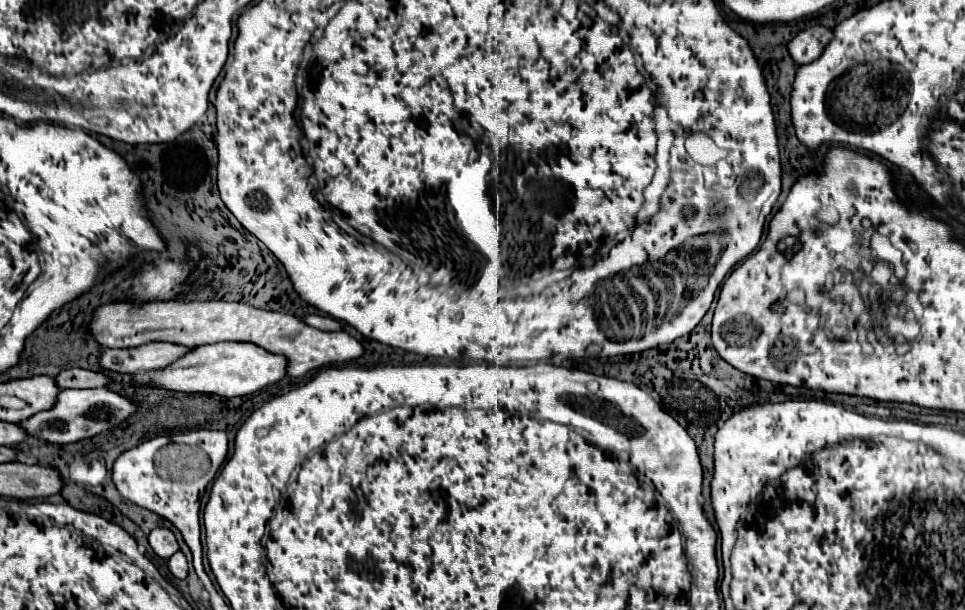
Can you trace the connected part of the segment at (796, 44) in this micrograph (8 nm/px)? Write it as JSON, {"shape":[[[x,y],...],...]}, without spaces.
{"shape":[[[817,25],[801,31],[789,43],[789,53],[797,65],[805,65],[805,63],[811,63],[813,59],[819,59],[831,39],[833,39],[833,31]]]}

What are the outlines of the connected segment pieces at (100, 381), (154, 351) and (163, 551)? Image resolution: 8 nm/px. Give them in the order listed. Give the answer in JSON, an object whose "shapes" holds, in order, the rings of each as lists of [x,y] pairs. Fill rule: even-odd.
{"shapes":[[[[65,369],[55,375],[55,383],[59,389],[91,389],[91,387],[105,387],[109,379],[101,371],[95,373],[87,369]]],[[[147,343],[135,349],[107,349],[99,357],[101,371],[115,373],[139,373],[157,367],[167,367],[175,359],[183,357],[189,349],[177,347],[173,343]]],[[[157,527],[149,533],[149,545],[151,545],[153,553],[161,559],[169,559],[179,549],[175,535],[163,527]]]]}

